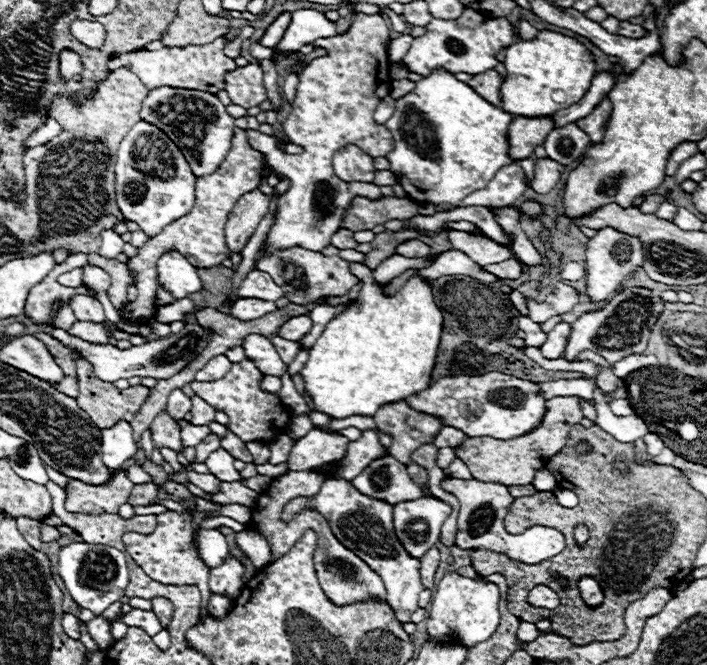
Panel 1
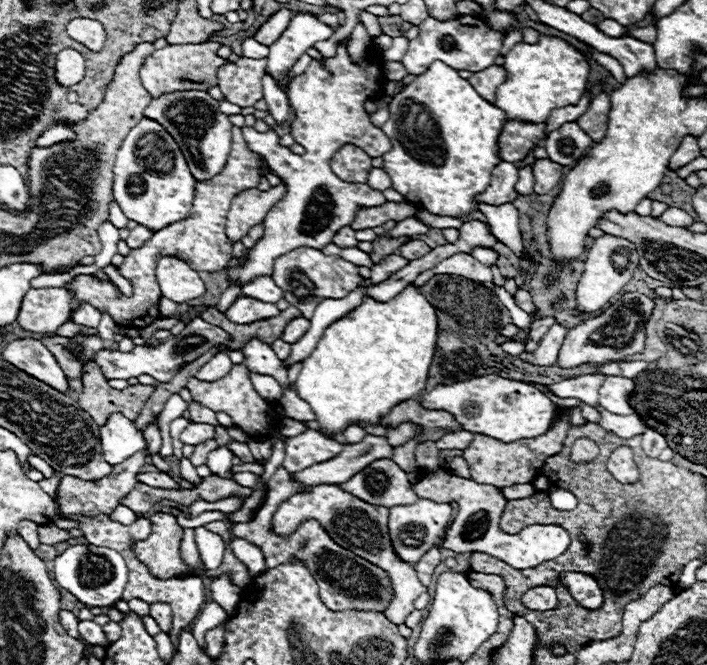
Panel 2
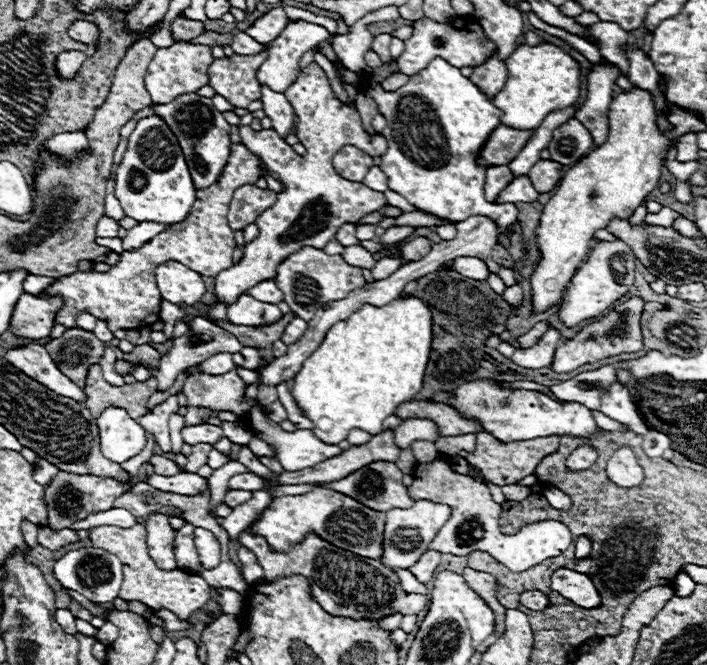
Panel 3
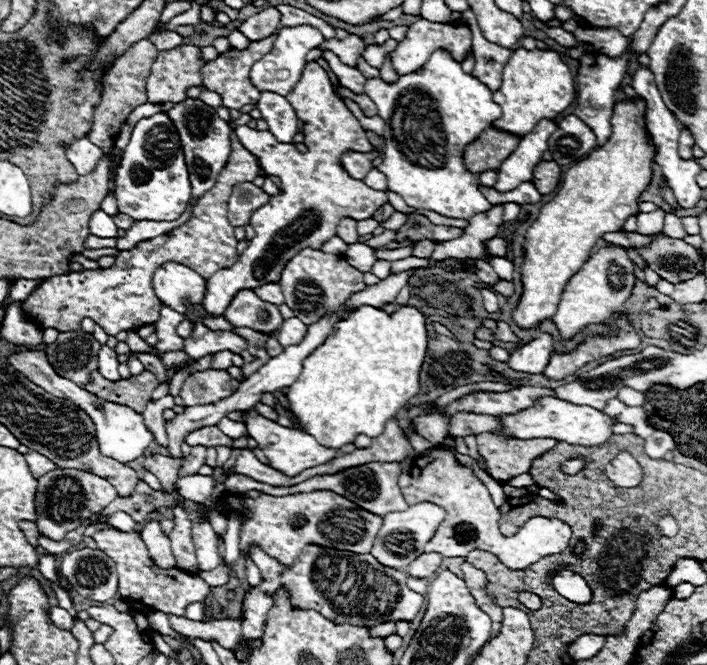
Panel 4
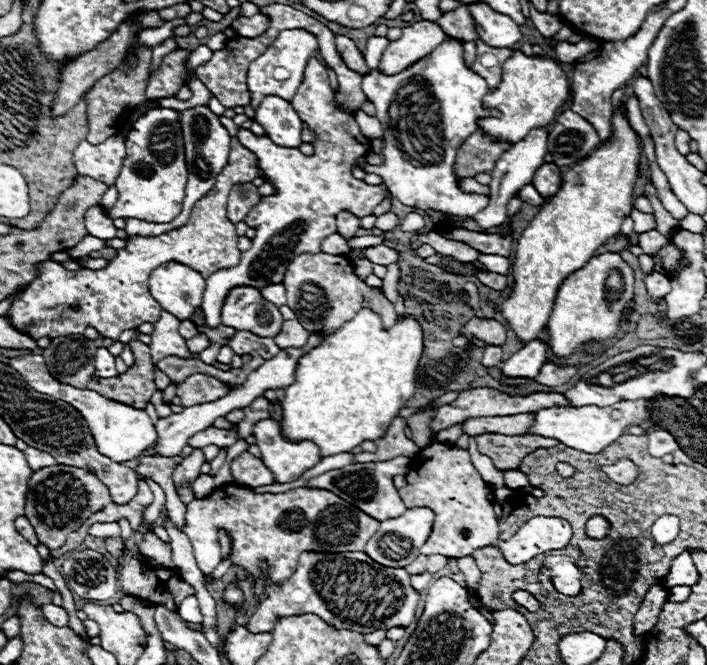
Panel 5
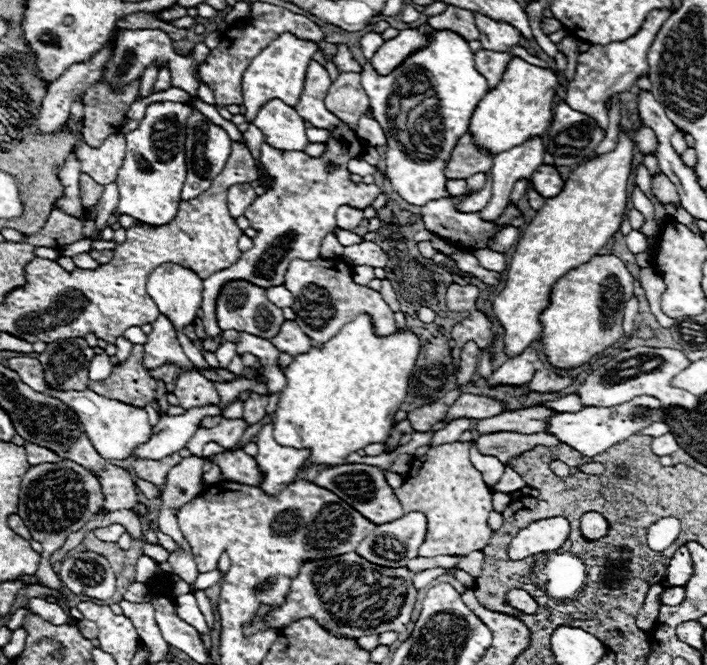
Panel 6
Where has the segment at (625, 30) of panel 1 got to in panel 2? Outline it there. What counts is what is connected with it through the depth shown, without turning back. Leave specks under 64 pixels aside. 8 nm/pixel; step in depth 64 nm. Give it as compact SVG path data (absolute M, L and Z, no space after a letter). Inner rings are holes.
M650 25L648 27L636 27L626 30L627 36L636 38L647 43L654 42L656 38L656 33L656 27L654 25Z

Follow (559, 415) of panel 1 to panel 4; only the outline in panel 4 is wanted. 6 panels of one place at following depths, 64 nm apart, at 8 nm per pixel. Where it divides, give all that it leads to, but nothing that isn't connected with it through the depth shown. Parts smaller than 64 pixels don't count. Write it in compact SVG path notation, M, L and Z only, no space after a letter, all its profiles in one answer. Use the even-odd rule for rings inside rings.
M480 434L478 436L478 452L482 458L486 458L486 464L488 464L488 472L494 476L494 478L500 478L500 480L508 480L510 486L504 486L504 490L510 490L508 496L512 498L520 498L520 496L526 496L526 488L518 490L520 487L528 487L535 484L532 476L528 473L528 468L532 464L532 460L544 452L548 452L550 448L554 448L558 444L558 440L552 440L552 438L530 438L530 440L518 440L518 438L504 438L500 434ZM521 474L521 475L518 475ZM516 476L516 478L514 478ZM517 487L517 488L516 488Z

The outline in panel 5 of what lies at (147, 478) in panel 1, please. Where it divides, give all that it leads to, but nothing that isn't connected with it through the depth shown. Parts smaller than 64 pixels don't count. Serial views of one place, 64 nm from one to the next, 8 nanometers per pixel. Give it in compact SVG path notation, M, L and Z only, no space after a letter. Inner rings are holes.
M202 474L196 478L194 482L194 492L196 492L196 498L204 498L208 494L212 494L212 488L216 488L214 484L214 478L208 476L208 474Z

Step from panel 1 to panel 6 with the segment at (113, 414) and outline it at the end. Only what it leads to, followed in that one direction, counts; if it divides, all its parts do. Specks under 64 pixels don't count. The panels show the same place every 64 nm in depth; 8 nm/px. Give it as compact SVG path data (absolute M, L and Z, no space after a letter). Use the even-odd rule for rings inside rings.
M134 344L130 356L120 362L106 380L92 382L88 388L100 396L138 408L150 404L156 394L156 382L148 376L148 370L142 366L142 352L143 345Z

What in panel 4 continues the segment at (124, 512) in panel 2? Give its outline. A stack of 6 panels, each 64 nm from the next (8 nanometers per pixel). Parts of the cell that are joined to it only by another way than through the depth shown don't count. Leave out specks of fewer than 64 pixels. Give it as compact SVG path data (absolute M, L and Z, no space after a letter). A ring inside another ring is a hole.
M116 512L108 520L100 520L100 522L110 522L114 528L118 528L122 532L132 532L136 528L136 522L128 514L122 514L122 512Z

